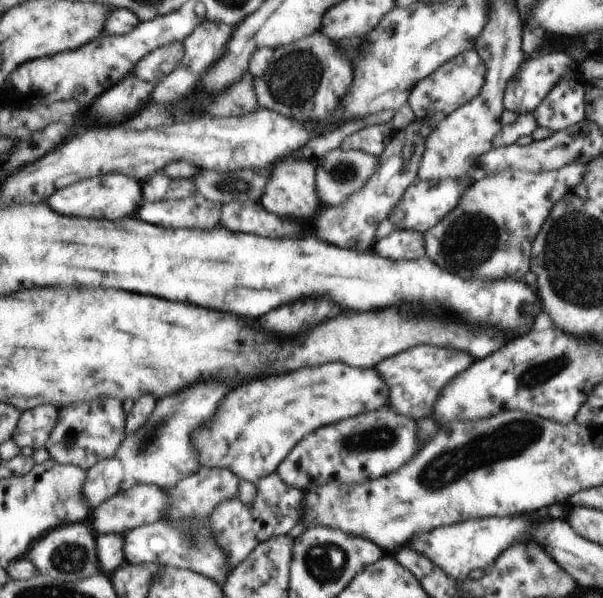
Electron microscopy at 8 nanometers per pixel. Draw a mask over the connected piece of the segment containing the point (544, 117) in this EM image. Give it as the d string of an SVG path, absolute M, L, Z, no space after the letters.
M579 72L576 77L568 77L560 80L551 90L538 107L531 113L538 127L558 131L578 124L584 120L584 95L583 80Z

